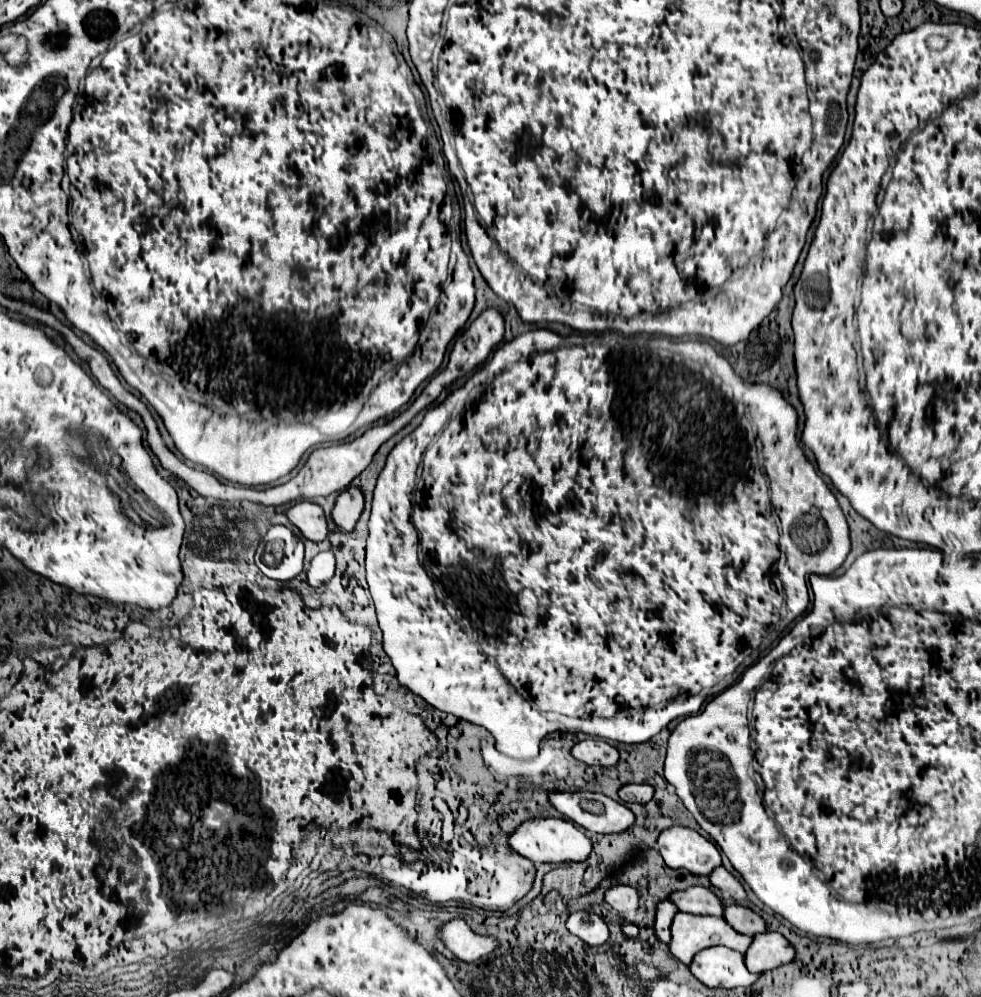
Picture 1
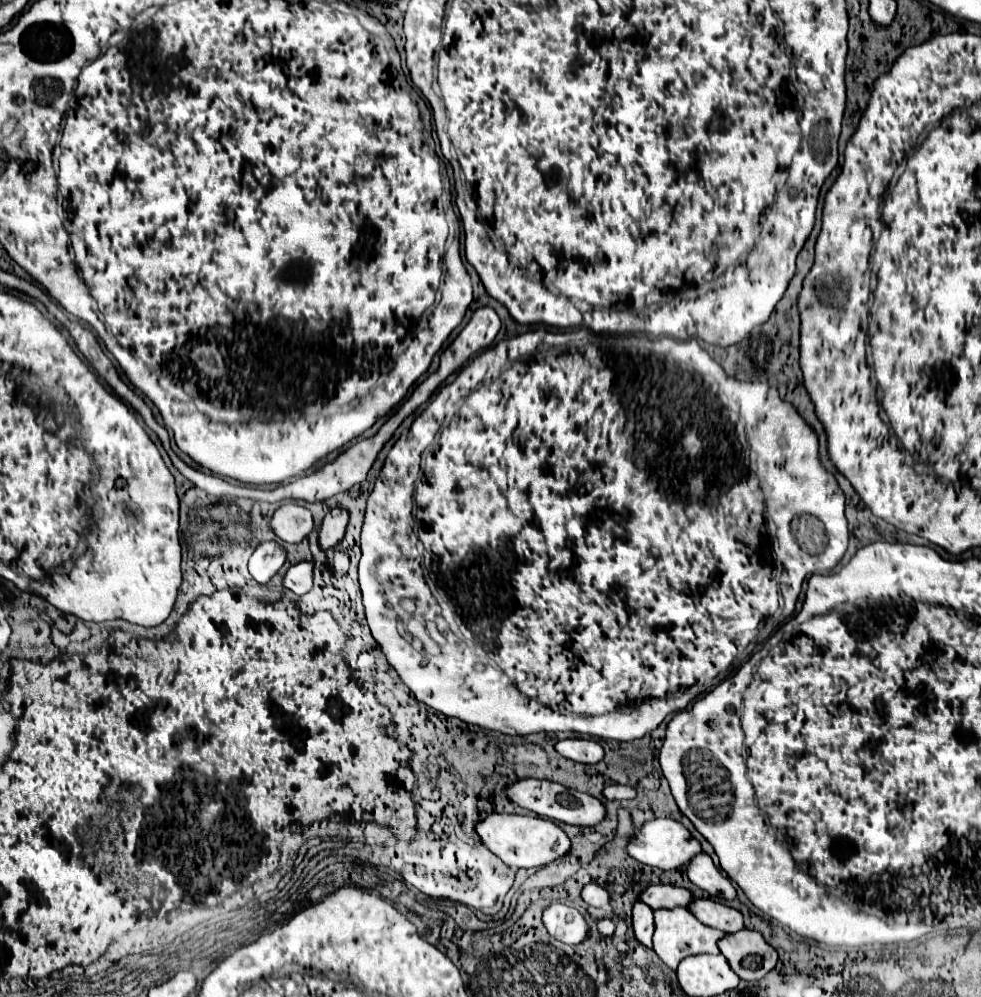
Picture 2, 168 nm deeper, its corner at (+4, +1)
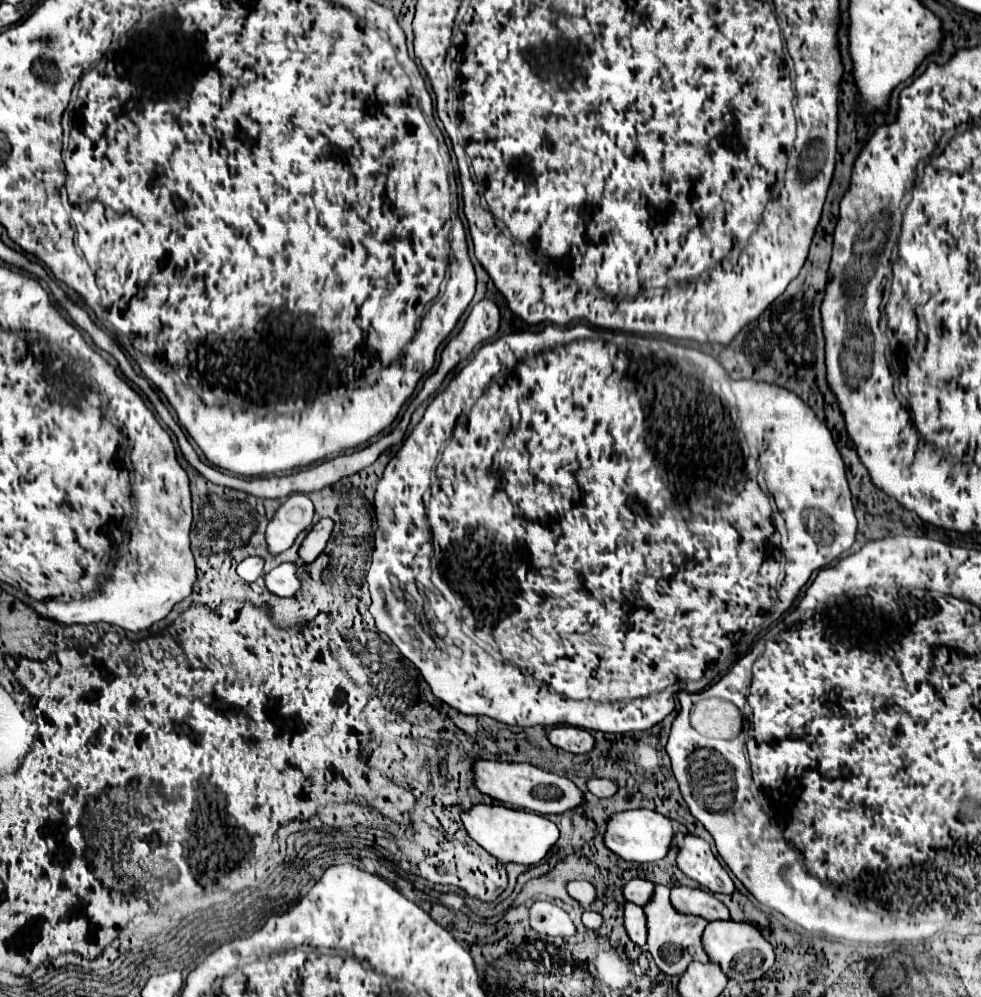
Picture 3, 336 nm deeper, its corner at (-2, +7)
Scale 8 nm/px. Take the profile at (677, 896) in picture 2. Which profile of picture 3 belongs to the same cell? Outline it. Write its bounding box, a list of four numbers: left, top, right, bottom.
[623,879,653,905]

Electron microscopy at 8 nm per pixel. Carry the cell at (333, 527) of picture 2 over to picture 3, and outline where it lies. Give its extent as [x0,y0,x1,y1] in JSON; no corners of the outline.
[299,525,333,563]

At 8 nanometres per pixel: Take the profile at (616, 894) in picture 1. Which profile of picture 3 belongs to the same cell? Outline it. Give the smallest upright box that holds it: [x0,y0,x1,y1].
[567,881,595,907]

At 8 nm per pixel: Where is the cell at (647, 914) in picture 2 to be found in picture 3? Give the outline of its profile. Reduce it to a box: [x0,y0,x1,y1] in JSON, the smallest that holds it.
[623,903,645,947]

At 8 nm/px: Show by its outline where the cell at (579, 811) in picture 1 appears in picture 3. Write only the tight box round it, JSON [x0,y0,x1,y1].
[473,759,583,815]

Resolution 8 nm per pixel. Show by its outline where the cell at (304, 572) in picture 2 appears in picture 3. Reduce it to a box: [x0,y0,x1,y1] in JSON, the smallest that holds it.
[265,563,301,597]

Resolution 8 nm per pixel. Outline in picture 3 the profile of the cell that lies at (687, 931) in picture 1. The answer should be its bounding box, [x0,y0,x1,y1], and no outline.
[643,885,707,975]

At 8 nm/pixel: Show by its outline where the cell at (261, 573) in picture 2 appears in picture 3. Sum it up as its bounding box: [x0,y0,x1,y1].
[237,557,263,583]

